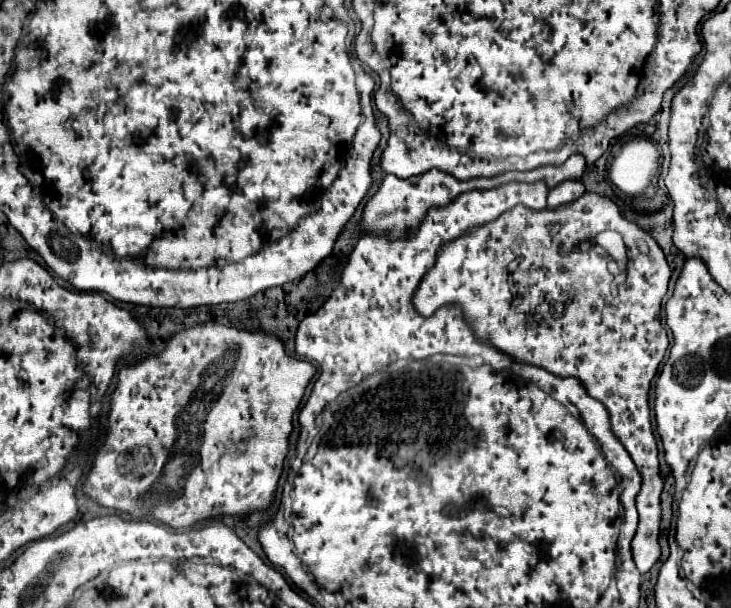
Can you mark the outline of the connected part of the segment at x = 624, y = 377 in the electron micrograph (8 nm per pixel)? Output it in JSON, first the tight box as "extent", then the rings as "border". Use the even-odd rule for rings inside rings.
{"extent":[412,191,672,573],"border":[[[586,191],[574,203],[560,205],[556,209],[544,209],[540,213],[532,213],[532,209],[524,209],[524,205],[520,205],[520,209],[510,209],[508,213],[504,213],[504,217],[492,221],[492,225],[482,225],[480,229],[476,229],[476,233],[464,233],[464,237],[450,241],[450,245],[444,245],[444,249],[436,253],[436,265],[432,265],[428,273],[424,273],[412,297],[414,309],[422,317],[428,317],[442,307],[458,305],[462,309],[464,321],[470,325],[470,329],[474,329],[478,341],[500,349],[518,363],[544,367],[556,377],[576,377],[586,393],[608,409],[612,433],[630,453],[636,469],[642,475],[642,487],[636,495],[640,523],[632,539],[632,559],[640,573],[650,571],[650,567],[660,557],[660,493],[664,485],[658,469],[658,445],[650,423],[648,389],[668,349],[668,335],[660,323],[660,307],[664,295],[668,293],[670,277],[672,271],[668,267],[666,255],[654,241],[654,237],[640,229],[636,223],[624,219],[612,199]],[[602,231],[618,231],[622,235],[632,263],[622,285],[612,287],[610,281],[600,281],[596,287],[588,289],[584,287],[584,277],[576,277],[576,273],[570,273],[566,257],[574,251],[576,243],[588,241]],[[518,257],[522,257],[518,269],[514,273],[508,273],[508,263]],[[516,293],[522,293],[522,299],[518,301],[518,305],[510,305],[510,299]],[[560,295],[560,301],[550,303],[550,298]]]}

